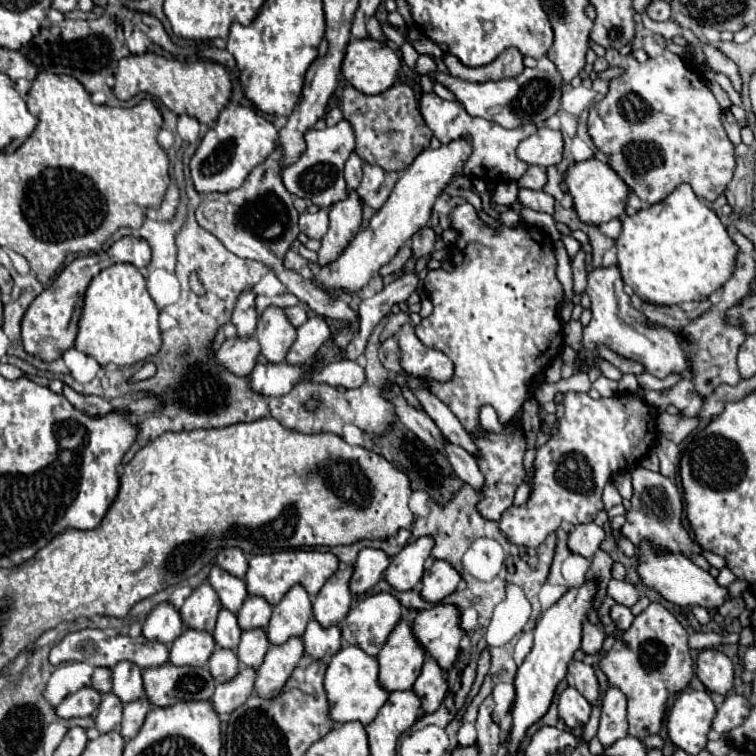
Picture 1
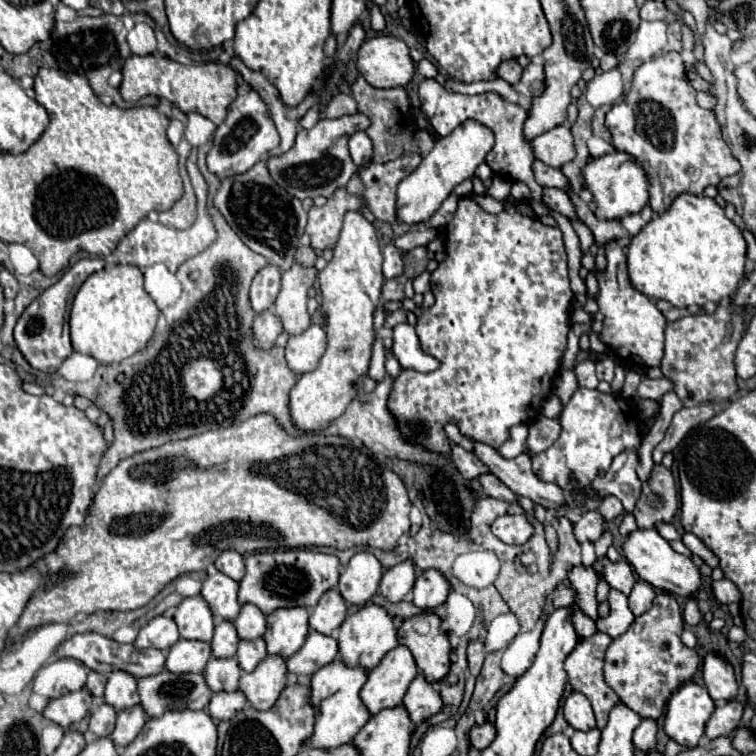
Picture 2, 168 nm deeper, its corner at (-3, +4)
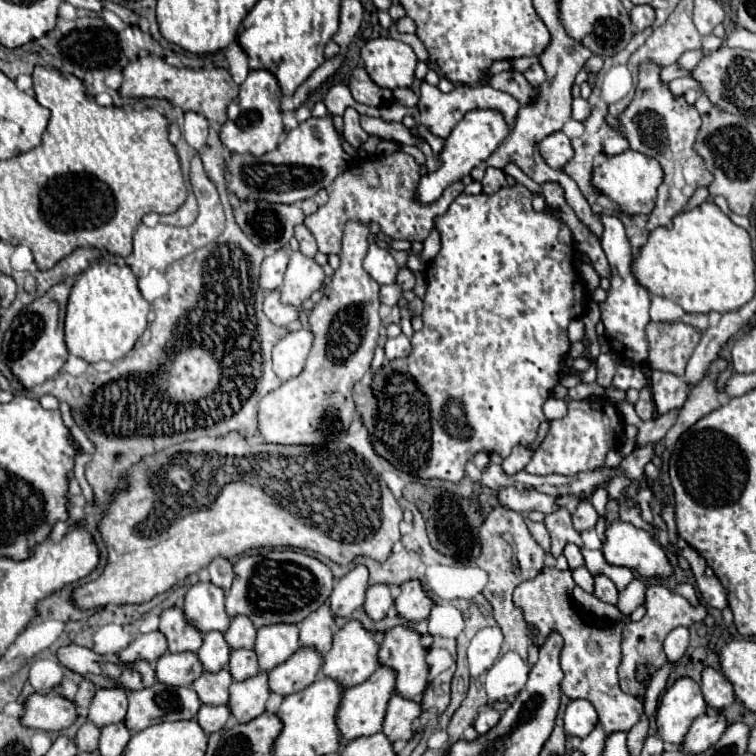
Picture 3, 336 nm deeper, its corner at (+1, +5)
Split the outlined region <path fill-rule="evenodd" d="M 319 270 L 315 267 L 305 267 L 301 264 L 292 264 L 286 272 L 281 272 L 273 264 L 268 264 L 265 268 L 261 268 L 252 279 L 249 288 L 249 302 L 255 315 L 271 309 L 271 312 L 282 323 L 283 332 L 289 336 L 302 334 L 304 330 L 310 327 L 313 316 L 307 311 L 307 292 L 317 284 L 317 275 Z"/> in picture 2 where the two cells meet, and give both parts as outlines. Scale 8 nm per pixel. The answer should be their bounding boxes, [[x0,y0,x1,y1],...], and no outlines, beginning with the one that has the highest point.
[[249,263,282,315],[271,263,318,336]]

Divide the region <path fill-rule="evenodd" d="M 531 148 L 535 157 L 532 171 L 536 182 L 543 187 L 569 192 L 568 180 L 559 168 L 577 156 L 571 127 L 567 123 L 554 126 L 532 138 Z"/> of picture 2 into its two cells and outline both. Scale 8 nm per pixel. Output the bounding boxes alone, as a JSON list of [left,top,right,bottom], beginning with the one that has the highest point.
[[531,123,577,169],[532,160,569,192]]

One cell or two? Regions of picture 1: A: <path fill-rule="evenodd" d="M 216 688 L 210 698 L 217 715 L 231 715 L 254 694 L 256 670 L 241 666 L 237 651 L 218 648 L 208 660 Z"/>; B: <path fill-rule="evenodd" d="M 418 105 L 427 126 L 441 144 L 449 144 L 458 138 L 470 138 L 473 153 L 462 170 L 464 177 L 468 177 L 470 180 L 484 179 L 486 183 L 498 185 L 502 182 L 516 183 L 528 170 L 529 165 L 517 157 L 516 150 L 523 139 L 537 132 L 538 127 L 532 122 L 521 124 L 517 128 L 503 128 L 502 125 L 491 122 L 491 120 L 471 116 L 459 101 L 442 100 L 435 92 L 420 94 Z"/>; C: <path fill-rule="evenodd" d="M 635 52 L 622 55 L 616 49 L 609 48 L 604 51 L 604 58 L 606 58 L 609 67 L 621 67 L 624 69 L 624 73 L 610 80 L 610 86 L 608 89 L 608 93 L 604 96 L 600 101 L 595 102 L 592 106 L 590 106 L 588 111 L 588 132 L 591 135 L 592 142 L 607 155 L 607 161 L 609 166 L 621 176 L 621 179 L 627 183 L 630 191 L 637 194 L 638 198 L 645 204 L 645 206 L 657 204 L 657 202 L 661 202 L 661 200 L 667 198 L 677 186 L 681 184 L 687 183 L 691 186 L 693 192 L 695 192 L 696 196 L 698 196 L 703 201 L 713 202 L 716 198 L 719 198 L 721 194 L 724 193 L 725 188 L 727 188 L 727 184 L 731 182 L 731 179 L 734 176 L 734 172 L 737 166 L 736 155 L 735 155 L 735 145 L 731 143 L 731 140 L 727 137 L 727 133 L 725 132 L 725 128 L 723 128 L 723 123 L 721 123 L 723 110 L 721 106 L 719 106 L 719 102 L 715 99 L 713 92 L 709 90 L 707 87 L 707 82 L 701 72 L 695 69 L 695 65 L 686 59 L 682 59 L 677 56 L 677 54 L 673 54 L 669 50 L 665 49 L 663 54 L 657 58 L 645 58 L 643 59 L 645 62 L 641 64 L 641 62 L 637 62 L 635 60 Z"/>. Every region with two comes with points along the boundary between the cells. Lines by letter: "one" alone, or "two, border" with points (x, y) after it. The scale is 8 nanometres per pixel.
A: two, border (241, 666), (231, 679), (216, 683)
B: one
C: one

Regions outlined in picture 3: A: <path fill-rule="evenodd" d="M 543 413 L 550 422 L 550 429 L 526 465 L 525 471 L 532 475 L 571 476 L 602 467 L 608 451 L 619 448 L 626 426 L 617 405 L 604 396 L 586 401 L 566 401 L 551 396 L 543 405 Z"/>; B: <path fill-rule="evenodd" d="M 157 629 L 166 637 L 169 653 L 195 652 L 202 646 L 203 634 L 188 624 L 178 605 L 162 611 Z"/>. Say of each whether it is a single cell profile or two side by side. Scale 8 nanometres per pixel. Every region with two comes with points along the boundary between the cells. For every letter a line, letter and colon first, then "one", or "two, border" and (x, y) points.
A: two, border (568, 401), (566, 413), (550, 422)
B: one

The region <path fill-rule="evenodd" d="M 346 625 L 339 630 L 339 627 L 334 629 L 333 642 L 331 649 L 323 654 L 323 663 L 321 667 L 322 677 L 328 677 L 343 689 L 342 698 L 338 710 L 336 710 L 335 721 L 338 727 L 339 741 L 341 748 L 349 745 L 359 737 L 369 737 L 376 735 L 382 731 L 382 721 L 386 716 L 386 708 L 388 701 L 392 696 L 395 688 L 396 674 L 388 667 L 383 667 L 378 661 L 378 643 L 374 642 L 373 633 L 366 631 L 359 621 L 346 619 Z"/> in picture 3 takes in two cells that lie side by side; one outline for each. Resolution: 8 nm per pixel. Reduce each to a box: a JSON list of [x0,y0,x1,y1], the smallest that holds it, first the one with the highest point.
[[321,619,381,690],[335,666,395,748]]

